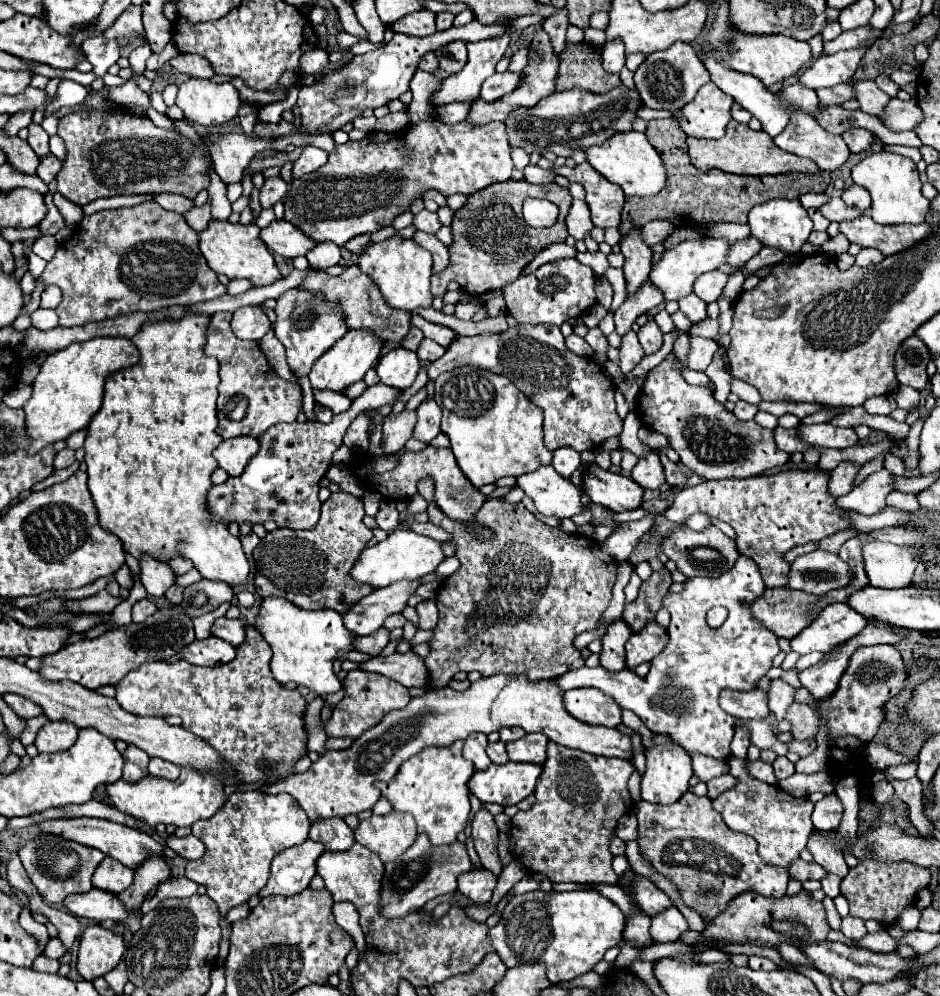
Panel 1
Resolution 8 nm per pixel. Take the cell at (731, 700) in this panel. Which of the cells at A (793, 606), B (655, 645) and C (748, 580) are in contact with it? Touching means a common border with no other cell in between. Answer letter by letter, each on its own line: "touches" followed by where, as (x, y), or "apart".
A: apart
B: apart
C: touches (731, 690)

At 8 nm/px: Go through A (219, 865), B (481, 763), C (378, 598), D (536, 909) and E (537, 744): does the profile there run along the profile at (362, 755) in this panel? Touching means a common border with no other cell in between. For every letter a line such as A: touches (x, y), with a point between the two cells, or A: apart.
A: touches (292, 797)
B: touches (473, 733)
C: apart
D: apart
E: touches (540, 733)

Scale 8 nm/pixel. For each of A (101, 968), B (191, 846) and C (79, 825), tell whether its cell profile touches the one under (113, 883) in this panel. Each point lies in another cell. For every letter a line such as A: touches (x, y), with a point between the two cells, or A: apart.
A: apart
B: apart
C: touches (119, 861)

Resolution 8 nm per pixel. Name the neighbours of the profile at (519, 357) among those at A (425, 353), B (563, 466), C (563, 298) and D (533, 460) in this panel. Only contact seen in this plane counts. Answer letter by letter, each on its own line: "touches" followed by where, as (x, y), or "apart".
A: touches (439, 357)
B: touches (569, 446)
C: touches (540, 323)
D: touches (515, 386)

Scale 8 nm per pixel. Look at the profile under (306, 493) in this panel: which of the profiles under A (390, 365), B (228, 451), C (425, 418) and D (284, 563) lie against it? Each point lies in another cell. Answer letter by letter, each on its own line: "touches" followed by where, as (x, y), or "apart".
A: touches (391, 386)
B: touches (249, 461)
C: apart
D: touches (304, 529)

